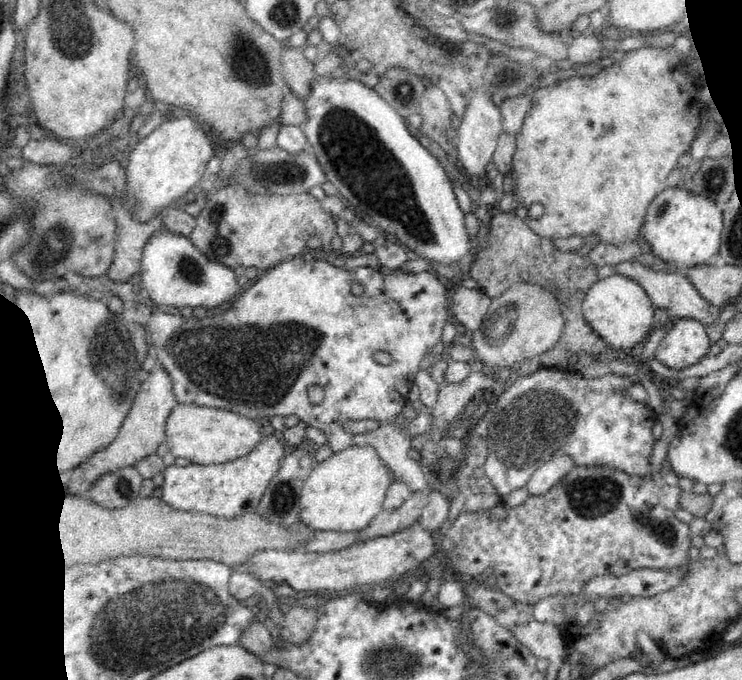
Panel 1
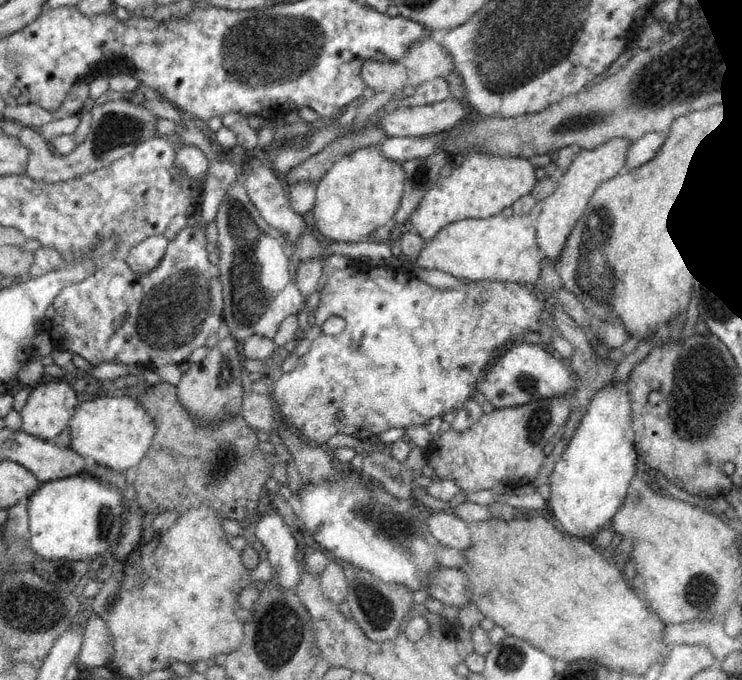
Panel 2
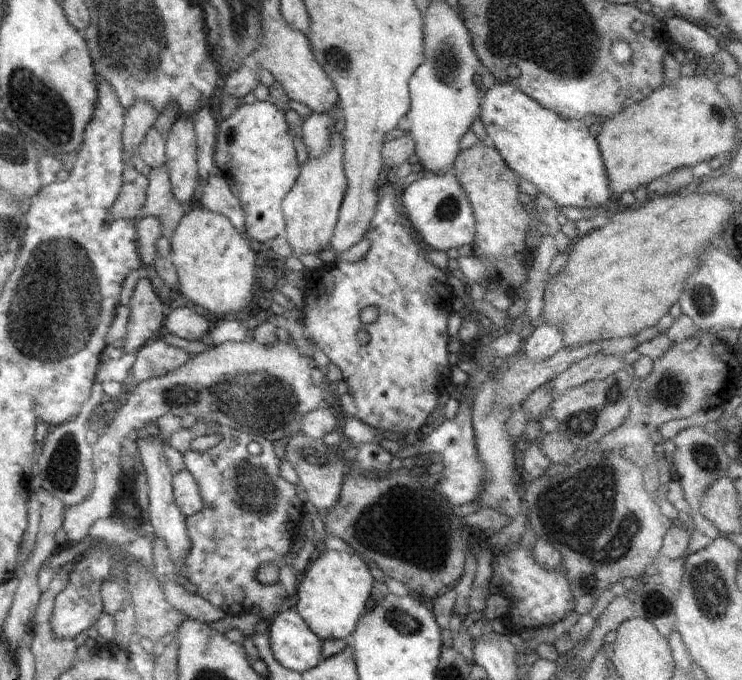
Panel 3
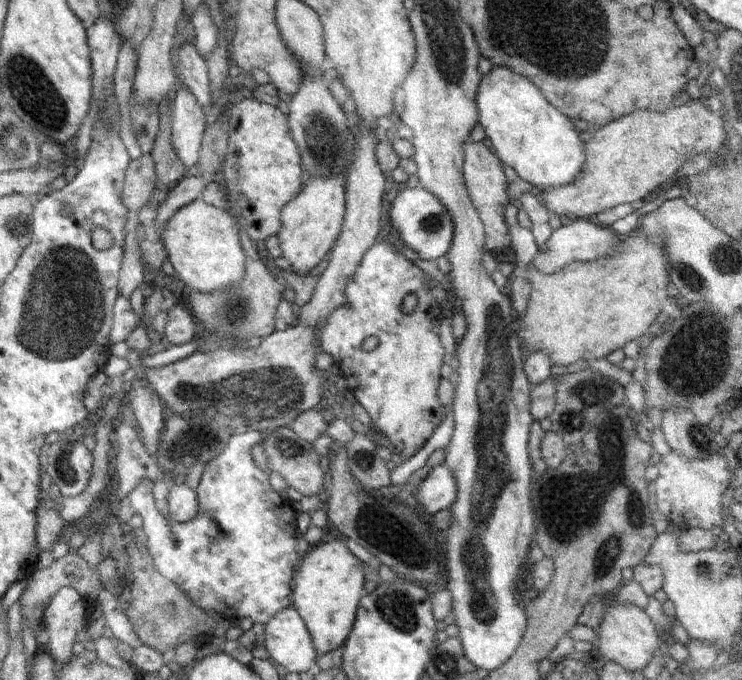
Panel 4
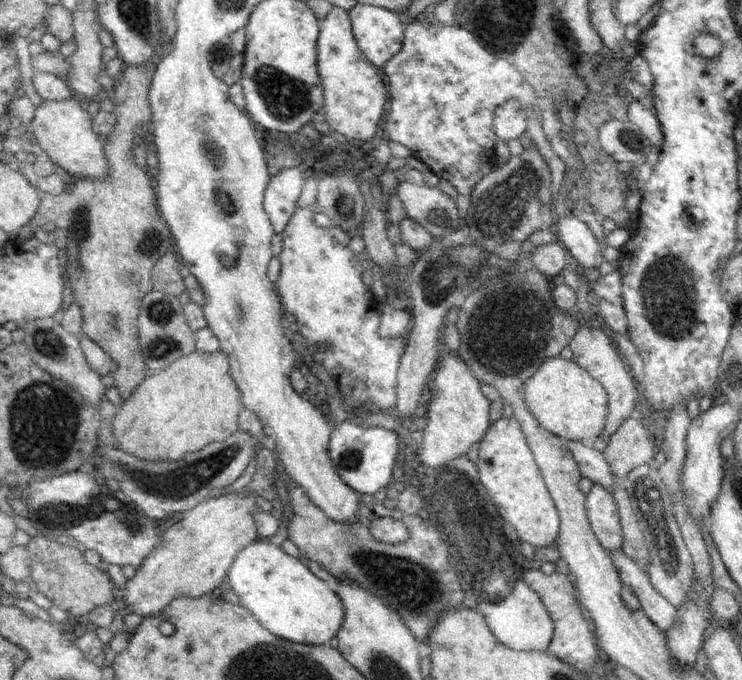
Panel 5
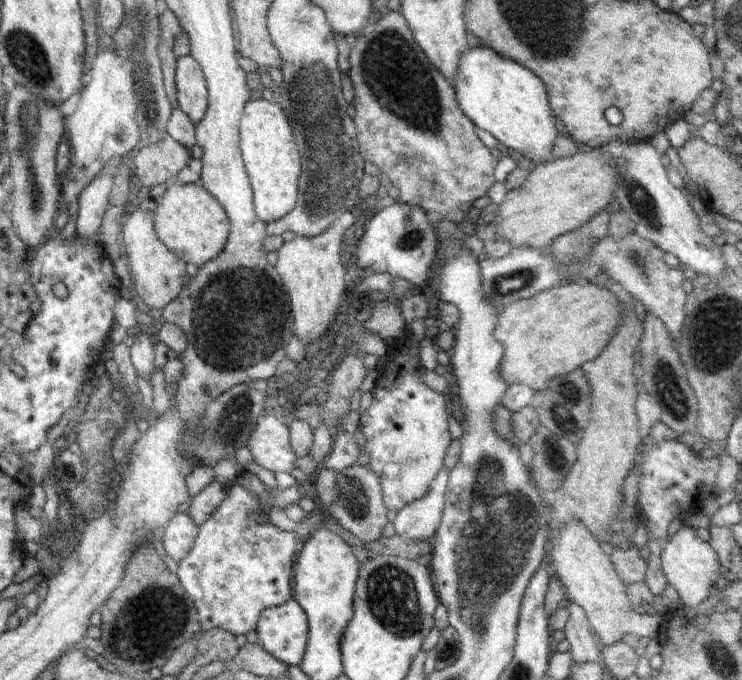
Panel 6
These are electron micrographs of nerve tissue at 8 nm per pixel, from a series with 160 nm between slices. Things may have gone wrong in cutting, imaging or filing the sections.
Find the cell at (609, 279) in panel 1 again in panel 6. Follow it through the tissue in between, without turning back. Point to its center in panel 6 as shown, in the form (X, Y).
(327, 571)

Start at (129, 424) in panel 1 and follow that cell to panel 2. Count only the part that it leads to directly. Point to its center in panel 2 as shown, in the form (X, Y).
(562, 210)

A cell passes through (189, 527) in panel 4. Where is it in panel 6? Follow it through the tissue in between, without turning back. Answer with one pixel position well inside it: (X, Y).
(238, 569)

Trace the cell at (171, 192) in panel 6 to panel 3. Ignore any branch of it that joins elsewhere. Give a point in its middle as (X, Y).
(216, 269)

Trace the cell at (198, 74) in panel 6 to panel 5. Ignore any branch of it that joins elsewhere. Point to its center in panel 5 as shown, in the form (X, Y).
(603, 517)

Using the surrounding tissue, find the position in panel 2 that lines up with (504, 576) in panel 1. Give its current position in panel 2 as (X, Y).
(177, 155)

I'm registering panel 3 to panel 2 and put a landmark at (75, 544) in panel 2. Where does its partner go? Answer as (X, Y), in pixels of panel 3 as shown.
(433, 670)

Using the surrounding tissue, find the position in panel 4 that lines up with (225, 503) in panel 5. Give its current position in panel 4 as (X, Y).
(554, 219)

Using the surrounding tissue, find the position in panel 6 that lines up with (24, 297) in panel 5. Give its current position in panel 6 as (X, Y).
(696, 470)

